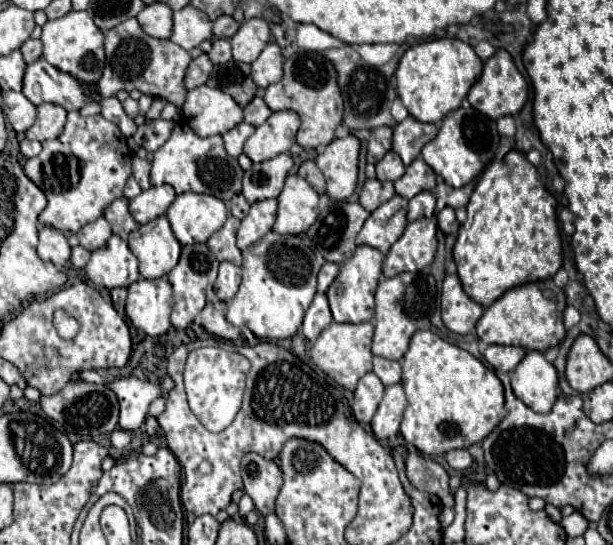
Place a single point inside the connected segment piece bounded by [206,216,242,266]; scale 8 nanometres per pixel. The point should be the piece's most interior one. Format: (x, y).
(223, 244)

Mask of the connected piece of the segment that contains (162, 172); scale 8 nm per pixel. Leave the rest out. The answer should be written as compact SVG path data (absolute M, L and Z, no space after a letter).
M178 122L174 126L172 136L164 146L154 152L150 182L154 186L170 184L174 186L176 194L182 192L202 192L212 194L224 202L228 202L234 194L242 190L242 168L236 158L228 156L224 150L222 136L200 138L186 122Z

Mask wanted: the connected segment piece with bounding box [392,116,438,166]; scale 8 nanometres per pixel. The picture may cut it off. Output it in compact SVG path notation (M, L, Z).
M408 116L406 120L394 126L392 150L400 154L404 166L408 166L412 160L420 156L422 146L434 139L437 133L438 128L434 124L418 122L416 118Z

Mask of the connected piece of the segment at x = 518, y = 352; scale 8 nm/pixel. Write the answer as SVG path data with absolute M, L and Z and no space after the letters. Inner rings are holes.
M488 346L484 350L484 358L498 372L512 372L524 356L526 356L526 350L520 346Z

